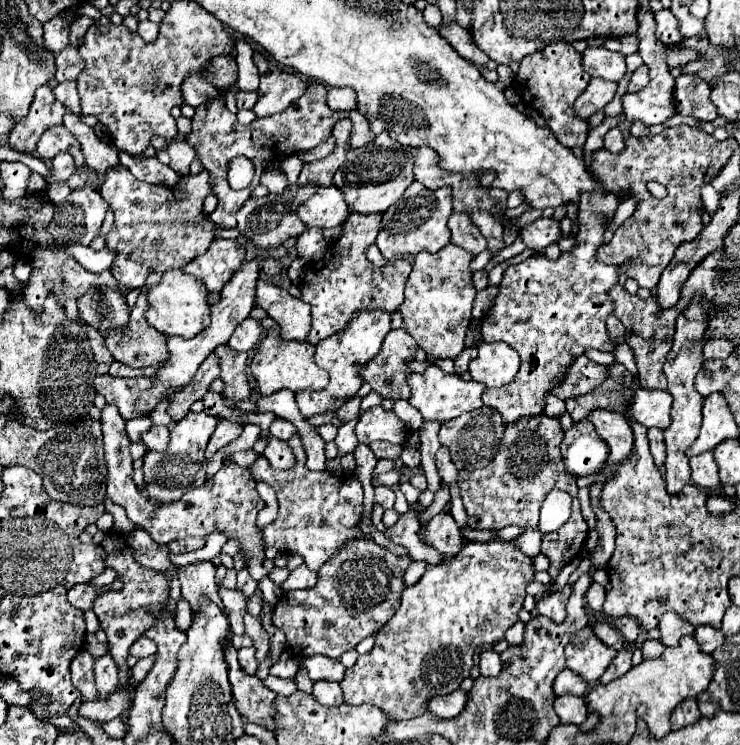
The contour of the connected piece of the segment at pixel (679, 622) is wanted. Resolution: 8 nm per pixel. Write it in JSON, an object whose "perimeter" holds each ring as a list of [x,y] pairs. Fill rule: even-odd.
{"perimeter":[[[667,612],[661,616],[659,620],[659,632],[661,632],[661,642],[665,646],[677,646],[681,636],[689,636],[693,634],[693,626],[689,622],[685,622],[683,618],[679,618],[675,612]]]}

